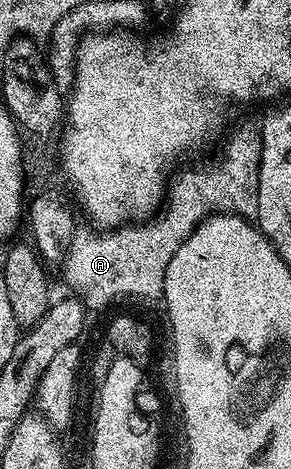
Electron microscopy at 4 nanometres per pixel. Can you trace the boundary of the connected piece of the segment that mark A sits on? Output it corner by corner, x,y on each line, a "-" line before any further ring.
243,124
231,132
223,153
216,160
203,164
200,168
187,168
179,177
170,181
165,193
165,203
154,218
146,222
135,222
130,226
107,230
107,240
99,240
99,230
76,231
73,241
73,256
75,252
75,268
67,268
63,276
72,293
78,296
90,309
103,308
122,296
140,296
143,300
162,297
165,270
169,270
169,262
173,254
181,247
181,242
193,234
193,230
202,220
210,216
218,216
221,212
229,212
232,216
258,217
257,198
259,197
259,155
263,138
258,127

